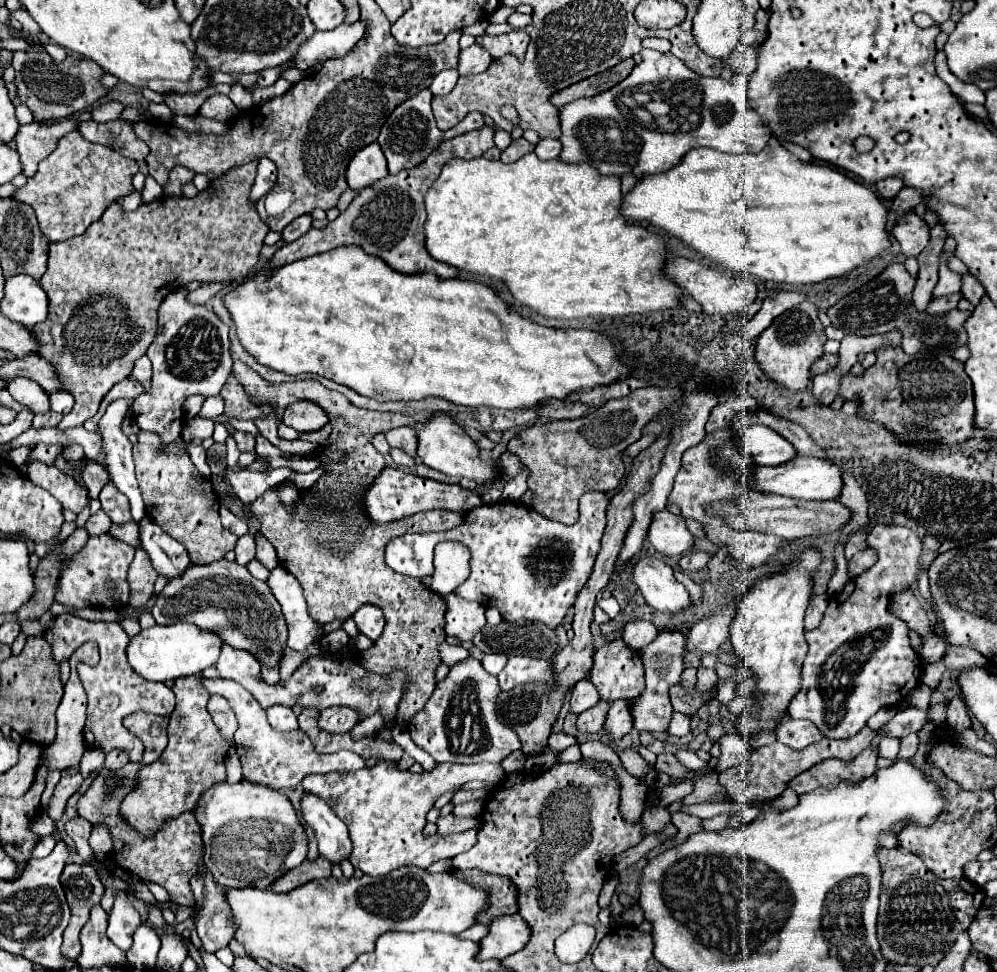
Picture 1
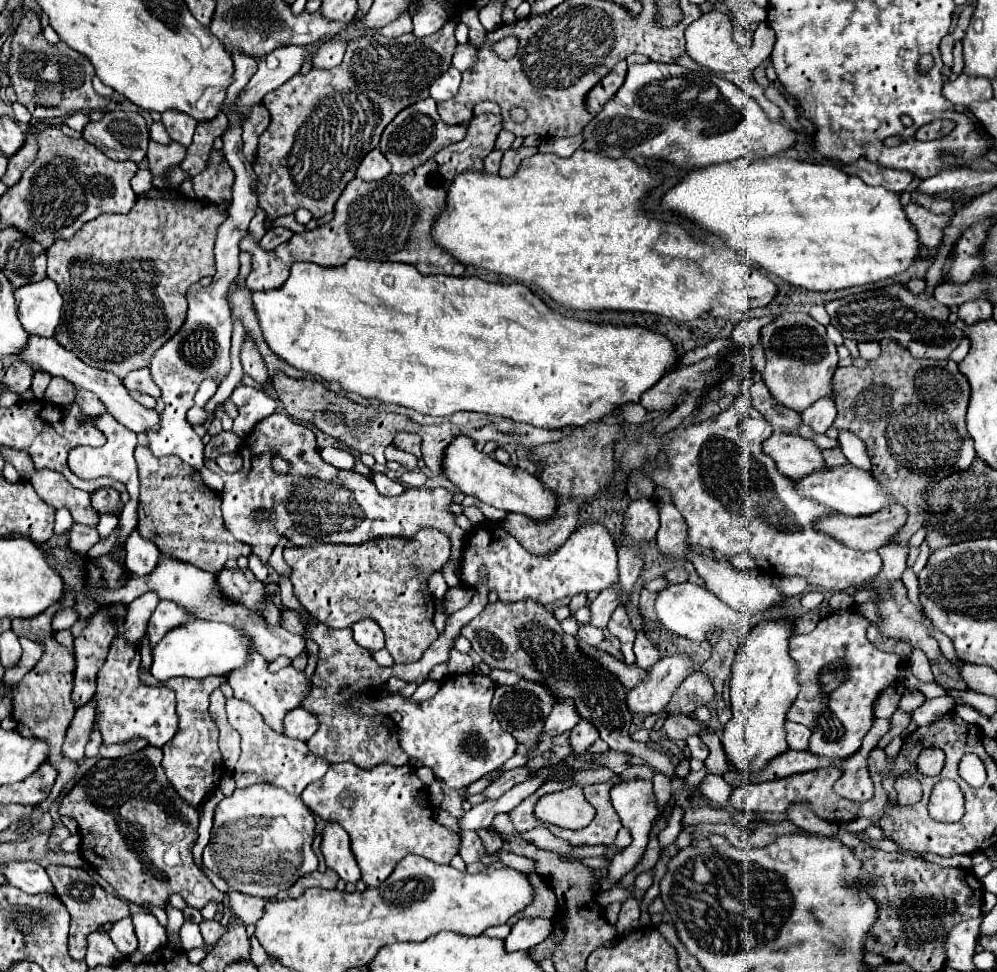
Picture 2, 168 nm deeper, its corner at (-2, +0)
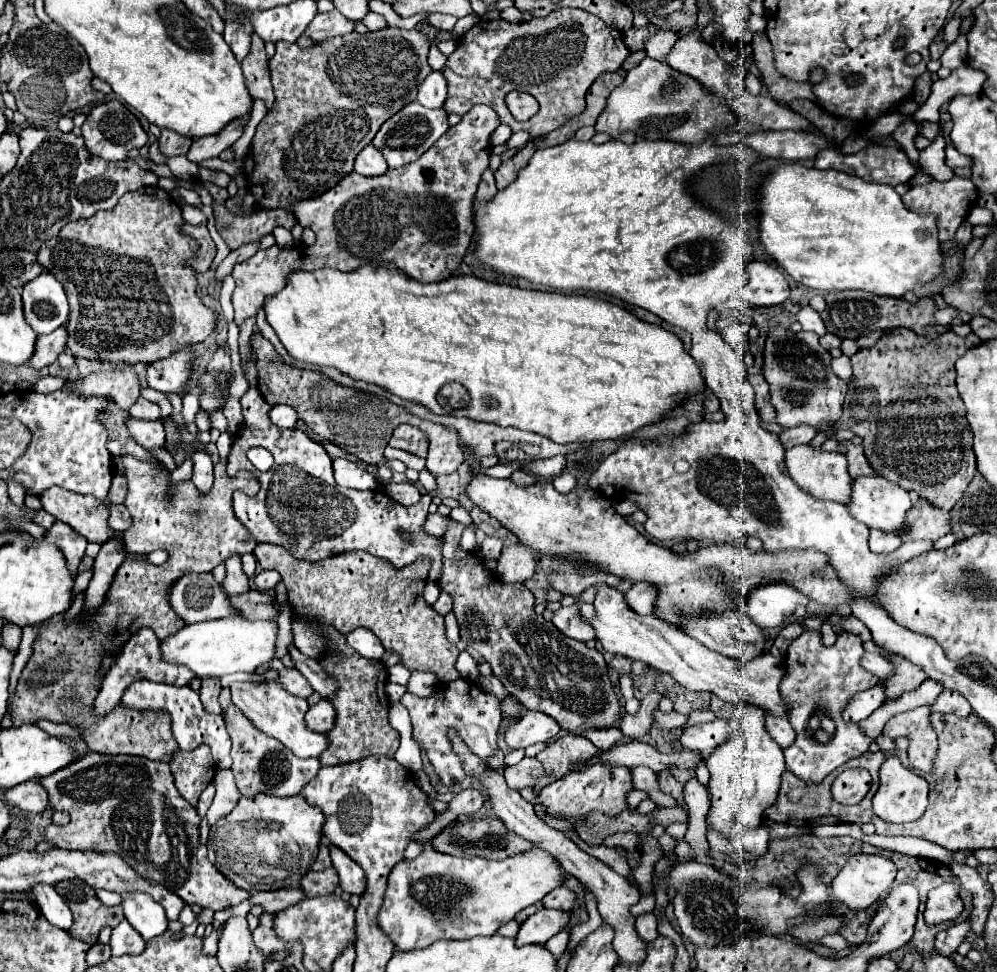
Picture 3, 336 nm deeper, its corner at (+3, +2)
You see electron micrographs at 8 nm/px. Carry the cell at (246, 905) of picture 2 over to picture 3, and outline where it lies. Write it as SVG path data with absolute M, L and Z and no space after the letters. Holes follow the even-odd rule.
M282 888L282 890L274 890L274 892L250 892L250 902L252 906L262 906L264 912L274 914L300 902L304 898L300 888Z

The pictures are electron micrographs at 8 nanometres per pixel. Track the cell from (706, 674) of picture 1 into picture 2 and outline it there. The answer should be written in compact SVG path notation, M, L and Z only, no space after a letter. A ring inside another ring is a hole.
M693 672L673 692L671 700L665 706L665 712L689 716L695 708L711 702L713 694L715 694L715 688L711 684L707 684L707 676L701 672Z

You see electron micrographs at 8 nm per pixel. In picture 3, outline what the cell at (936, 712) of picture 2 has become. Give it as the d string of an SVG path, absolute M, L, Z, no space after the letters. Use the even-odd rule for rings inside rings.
M942 690L938 700L930 706L930 712L952 712L956 716L968 716L972 712L970 704L964 696L954 690Z

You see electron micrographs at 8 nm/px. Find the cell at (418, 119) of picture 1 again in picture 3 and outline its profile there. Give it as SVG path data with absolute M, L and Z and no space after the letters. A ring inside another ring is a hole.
M412 102L382 124L372 144L384 154L390 168L400 168L420 158L442 134L446 134L446 128L448 128L448 114L442 108L432 110L424 108L420 102Z

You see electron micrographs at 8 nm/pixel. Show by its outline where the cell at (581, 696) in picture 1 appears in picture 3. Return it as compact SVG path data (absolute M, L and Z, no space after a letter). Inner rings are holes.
M526 712L518 722L510 724L504 732L506 744L510 748L526 748L536 742L548 742L558 736L562 728L554 718L542 712Z

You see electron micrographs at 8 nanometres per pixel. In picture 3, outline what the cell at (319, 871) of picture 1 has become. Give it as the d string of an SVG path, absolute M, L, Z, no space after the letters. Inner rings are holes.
M326 868L322 872L310 870L300 882L300 890L304 892L304 896L310 896L310 898L330 894L334 892L336 886L338 886L338 874L334 868Z

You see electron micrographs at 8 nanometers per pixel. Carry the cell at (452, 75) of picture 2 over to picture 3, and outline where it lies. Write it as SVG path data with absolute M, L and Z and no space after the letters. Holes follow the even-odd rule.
M440 70L430 72L426 80L418 86L418 102L426 108L442 108L448 96L448 82Z

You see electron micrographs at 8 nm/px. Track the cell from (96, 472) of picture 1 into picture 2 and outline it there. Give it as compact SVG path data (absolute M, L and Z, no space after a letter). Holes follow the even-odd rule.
M113 488L97 490L93 494L93 508L99 514L113 514L113 516L117 516L123 510L123 504L119 500L119 492L113 490Z

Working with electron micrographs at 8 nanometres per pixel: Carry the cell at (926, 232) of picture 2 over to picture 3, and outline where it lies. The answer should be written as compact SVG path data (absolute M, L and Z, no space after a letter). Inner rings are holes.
M954 176L948 182L930 182L928 186L910 188L902 196L902 202L904 202L904 206L908 210L912 210L916 214L934 214L936 216L936 224L938 224L938 238L942 242L946 242L946 240L952 240L954 238L954 232L964 222L966 212L976 204L976 198L978 198L978 190L972 184L972 180Z

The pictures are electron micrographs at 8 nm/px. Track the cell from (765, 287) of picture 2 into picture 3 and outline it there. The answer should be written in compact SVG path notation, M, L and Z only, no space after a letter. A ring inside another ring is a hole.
M750 262L750 304L754 306L772 306L782 304L788 294L788 282L774 264L768 262Z

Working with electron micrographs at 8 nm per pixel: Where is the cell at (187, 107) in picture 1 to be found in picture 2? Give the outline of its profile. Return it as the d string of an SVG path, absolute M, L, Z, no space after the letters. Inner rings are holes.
M165 112L161 116L161 122L173 142L179 142L183 146L191 144L191 138L197 126L195 120L191 120L191 116L183 116L183 112Z

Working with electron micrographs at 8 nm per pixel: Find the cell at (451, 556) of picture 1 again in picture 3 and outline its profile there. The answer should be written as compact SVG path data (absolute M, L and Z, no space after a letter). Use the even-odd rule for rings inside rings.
M250 388L242 396L242 408L244 408L244 426L236 434L236 440L232 444L232 452L228 454L228 466L226 472L228 476L236 476L240 470L248 470L258 476L260 482L260 492L256 496L248 496L244 492L234 492L234 516L242 522L242 526L256 538L256 542L272 542L282 548L286 548L292 556L302 558L302 560L322 560L326 556L336 556L346 550L364 550L374 556L390 560L396 568L402 568L410 562L414 562L420 556L432 558L432 568L428 574L428 582L438 582L438 574L442 572L442 536L432 536L428 534L422 526L428 516L428 506L432 502L430 494L422 494L422 498L412 504L404 506L390 496L386 496L380 490L350 490L336 486L334 476L332 476L332 460L328 452L322 448L322 444L310 440L302 430L298 428L278 428L270 422L266 416L266 400L260 396L258 388ZM252 446L262 446L272 452L274 456L274 466L268 472L258 472L254 466L248 466L246 452Z

